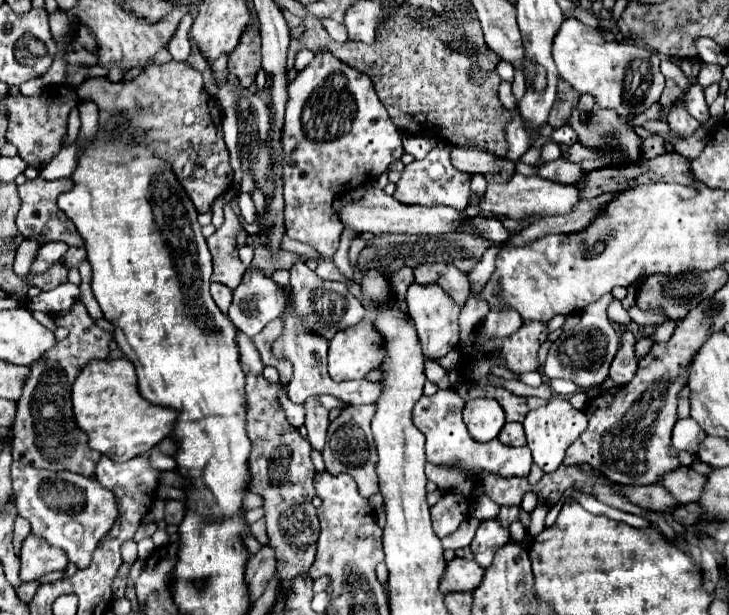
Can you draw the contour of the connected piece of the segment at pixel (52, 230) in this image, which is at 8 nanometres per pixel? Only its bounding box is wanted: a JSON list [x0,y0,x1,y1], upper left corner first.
[17,196,83,246]

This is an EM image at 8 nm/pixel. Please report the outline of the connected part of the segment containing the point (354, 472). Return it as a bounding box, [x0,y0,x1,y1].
[323,404,379,498]

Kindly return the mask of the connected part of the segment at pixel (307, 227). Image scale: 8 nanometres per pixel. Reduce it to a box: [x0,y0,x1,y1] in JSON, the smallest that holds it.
[283,52,401,258]

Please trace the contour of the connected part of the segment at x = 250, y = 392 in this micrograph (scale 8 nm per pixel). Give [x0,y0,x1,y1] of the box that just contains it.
[237,330,319,584]

